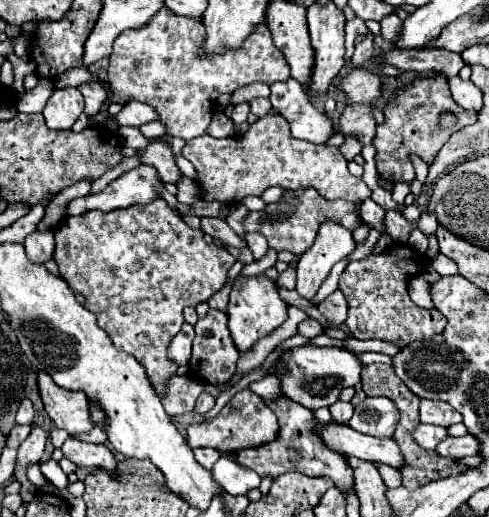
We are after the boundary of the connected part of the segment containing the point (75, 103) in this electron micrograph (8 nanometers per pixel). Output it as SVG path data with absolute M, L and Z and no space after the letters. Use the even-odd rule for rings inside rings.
M55 88L43 108L43 118L51 130L69 130L85 108L83 96L77 88Z

